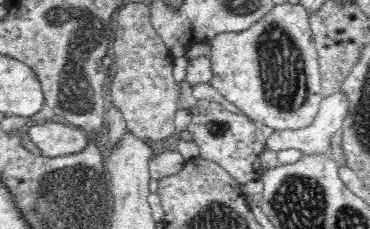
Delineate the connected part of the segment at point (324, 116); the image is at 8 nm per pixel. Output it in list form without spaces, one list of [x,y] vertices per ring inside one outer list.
[[[335,92],[323,98],[316,119],[308,126],[299,130],[274,130],[265,141],[270,151],[283,149],[298,149],[304,154],[314,152],[328,152],[329,137],[336,128],[342,128],[343,120],[348,115],[350,107],[346,93]]]

